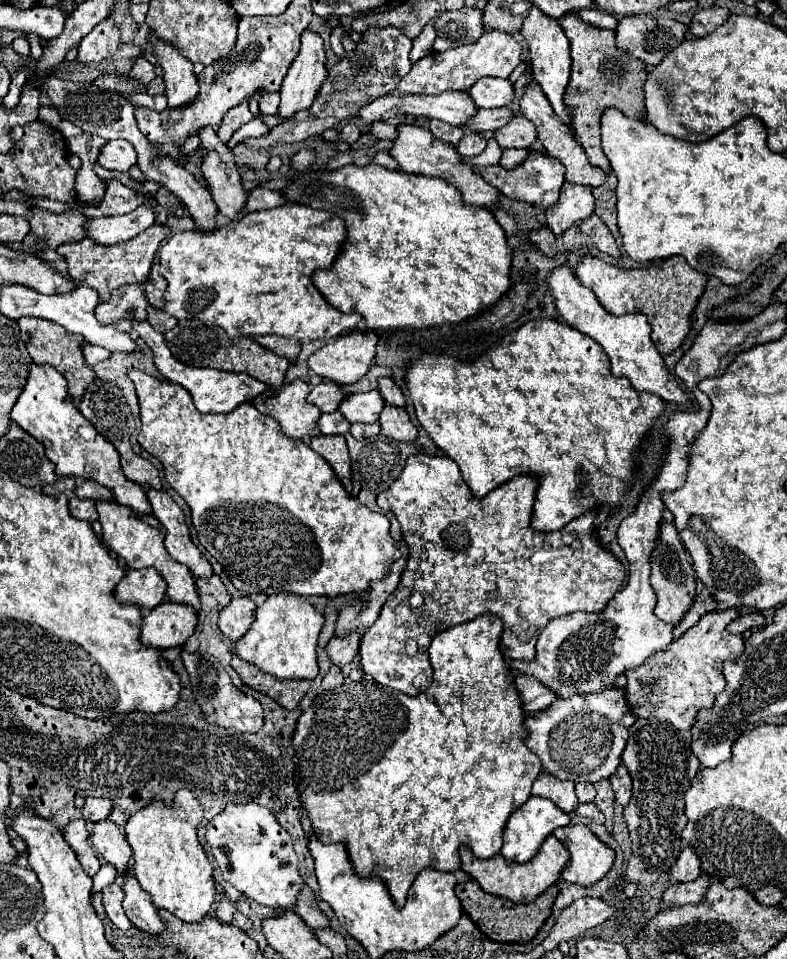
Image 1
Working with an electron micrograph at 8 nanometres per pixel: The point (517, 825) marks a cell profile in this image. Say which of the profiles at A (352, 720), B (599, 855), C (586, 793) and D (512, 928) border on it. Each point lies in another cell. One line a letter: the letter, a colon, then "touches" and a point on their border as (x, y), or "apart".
A: touches (507, 821)
B: touches (560, 826)
C: apart
D: apart

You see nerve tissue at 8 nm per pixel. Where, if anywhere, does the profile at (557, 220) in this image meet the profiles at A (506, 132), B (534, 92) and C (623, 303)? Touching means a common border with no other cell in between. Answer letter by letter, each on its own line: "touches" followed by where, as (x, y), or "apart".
A: apart
B: touches (578, 184)
C: apart

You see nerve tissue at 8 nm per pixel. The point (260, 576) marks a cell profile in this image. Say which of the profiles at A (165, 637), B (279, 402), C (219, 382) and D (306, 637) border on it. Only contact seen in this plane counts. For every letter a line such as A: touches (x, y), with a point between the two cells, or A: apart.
A: apart
B: touches (276, 421)
C: touches (195, 405)
D: touches (288, 592)

